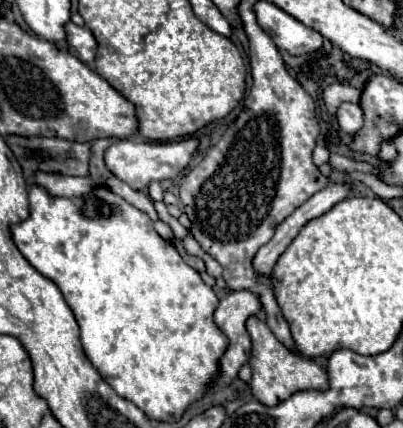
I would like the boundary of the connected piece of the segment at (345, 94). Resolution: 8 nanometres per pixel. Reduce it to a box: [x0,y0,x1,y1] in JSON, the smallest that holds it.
[324,83,362,115]

